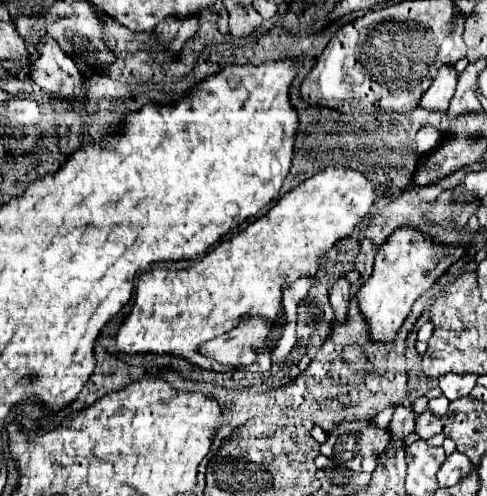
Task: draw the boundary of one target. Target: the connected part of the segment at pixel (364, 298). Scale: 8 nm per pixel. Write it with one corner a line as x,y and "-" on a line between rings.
402,226
394,230
392,236
376,252
374,272
370,280
356,294
360,312
368,322
368,340
392,342
398,336
406,316
410,314
412,304
424,292
428,292
454,262
458,262
466,254
468,246
436,244
416,228

